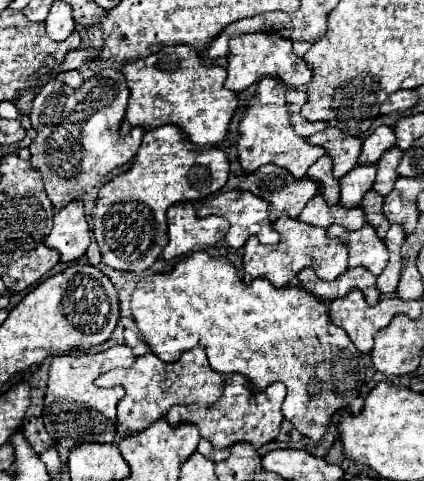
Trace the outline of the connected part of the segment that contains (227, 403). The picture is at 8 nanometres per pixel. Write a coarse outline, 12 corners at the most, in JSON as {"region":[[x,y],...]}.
{"region":[[235,373],[209,407],[177,405],[213,447],[279,435],[285,385],[259,391]]}

